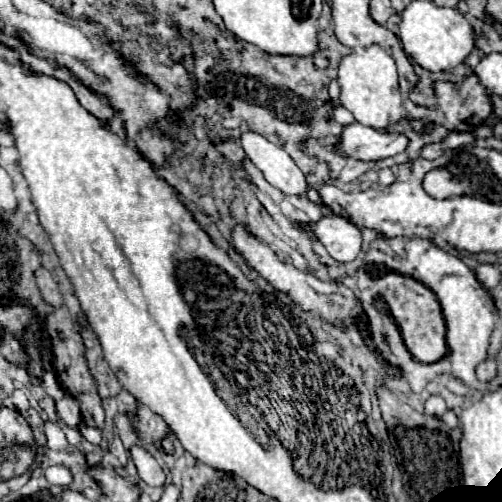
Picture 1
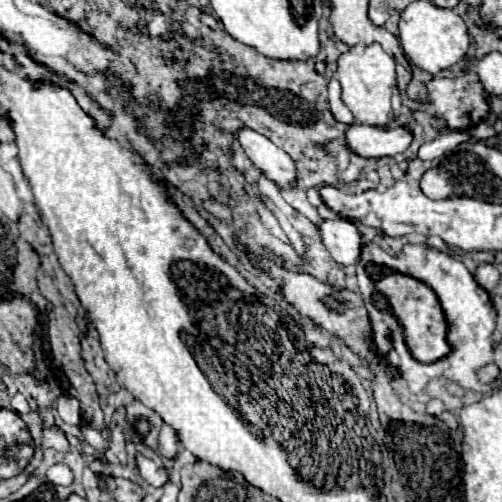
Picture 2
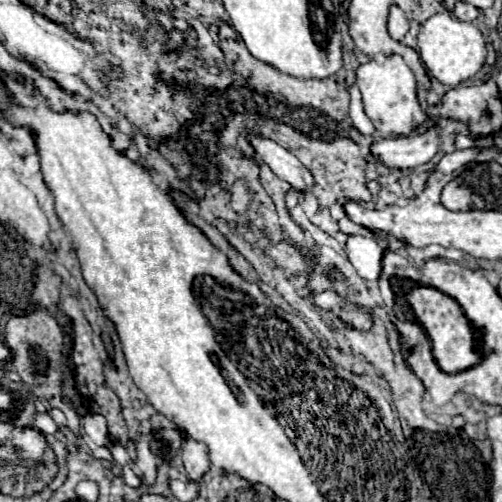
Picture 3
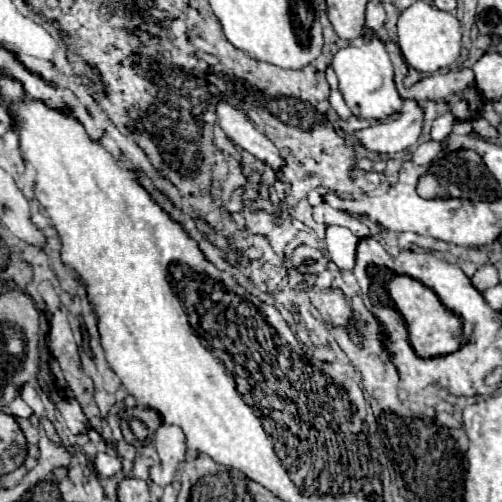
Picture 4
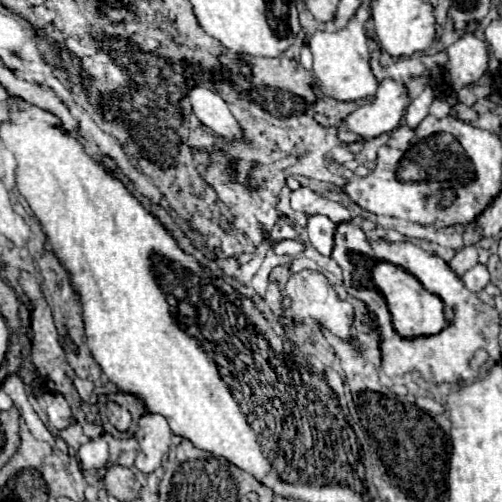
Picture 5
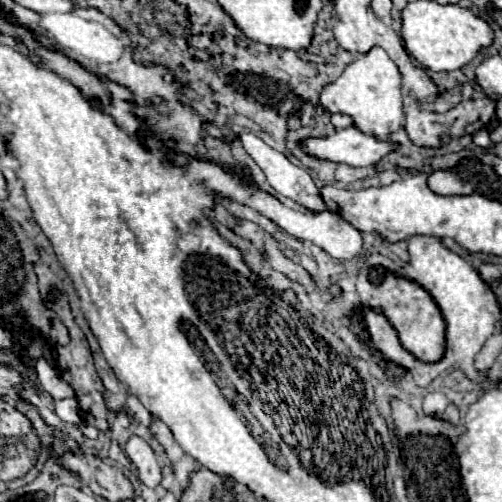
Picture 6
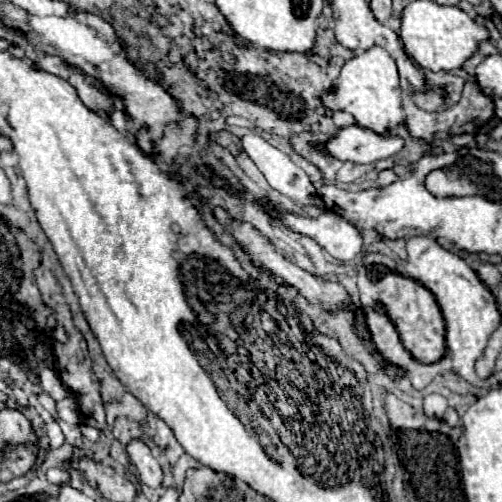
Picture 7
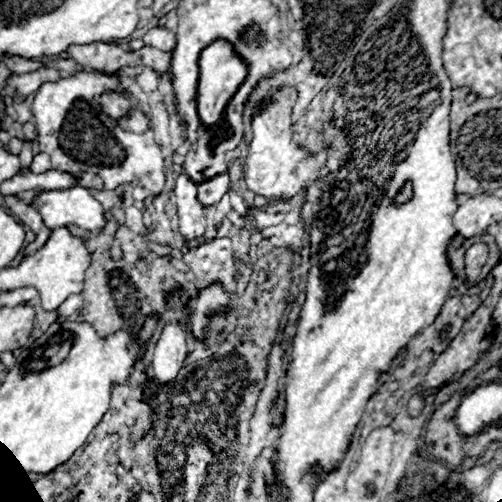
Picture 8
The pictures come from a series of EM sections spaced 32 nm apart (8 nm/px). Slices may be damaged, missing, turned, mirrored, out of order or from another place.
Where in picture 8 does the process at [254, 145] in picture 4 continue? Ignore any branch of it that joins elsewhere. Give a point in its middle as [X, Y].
[169, 353]

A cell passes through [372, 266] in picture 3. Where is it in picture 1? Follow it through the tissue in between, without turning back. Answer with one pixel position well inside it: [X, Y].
[342, 241]

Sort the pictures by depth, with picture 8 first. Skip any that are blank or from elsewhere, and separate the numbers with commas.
8, 5, 4, 3, 2, 1, 7, 6

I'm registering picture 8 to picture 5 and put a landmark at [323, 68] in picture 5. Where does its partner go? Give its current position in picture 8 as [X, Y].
[73, 281]

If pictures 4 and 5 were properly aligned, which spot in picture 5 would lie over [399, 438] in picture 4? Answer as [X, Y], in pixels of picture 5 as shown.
[381, 422]

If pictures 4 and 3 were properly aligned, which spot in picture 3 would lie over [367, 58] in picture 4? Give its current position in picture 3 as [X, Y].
[388, 71]

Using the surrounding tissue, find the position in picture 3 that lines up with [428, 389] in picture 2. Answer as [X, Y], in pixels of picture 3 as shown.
[453, 401]

